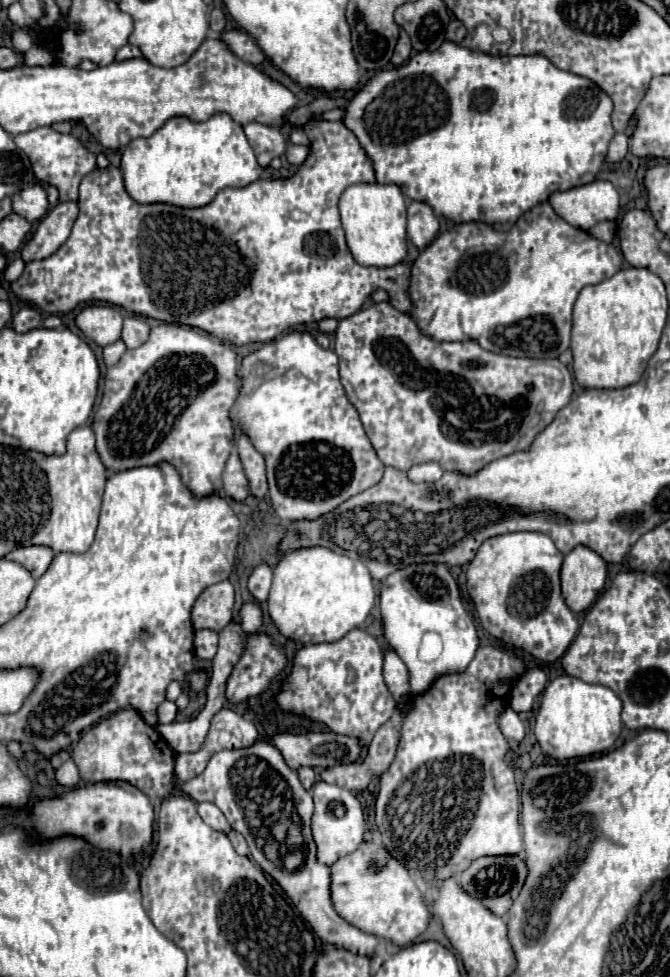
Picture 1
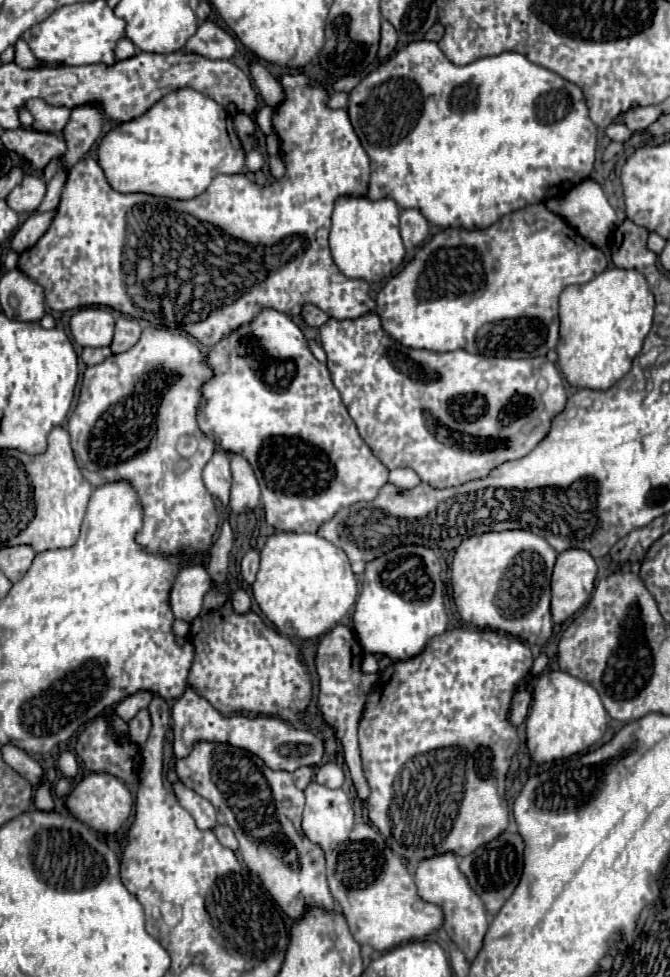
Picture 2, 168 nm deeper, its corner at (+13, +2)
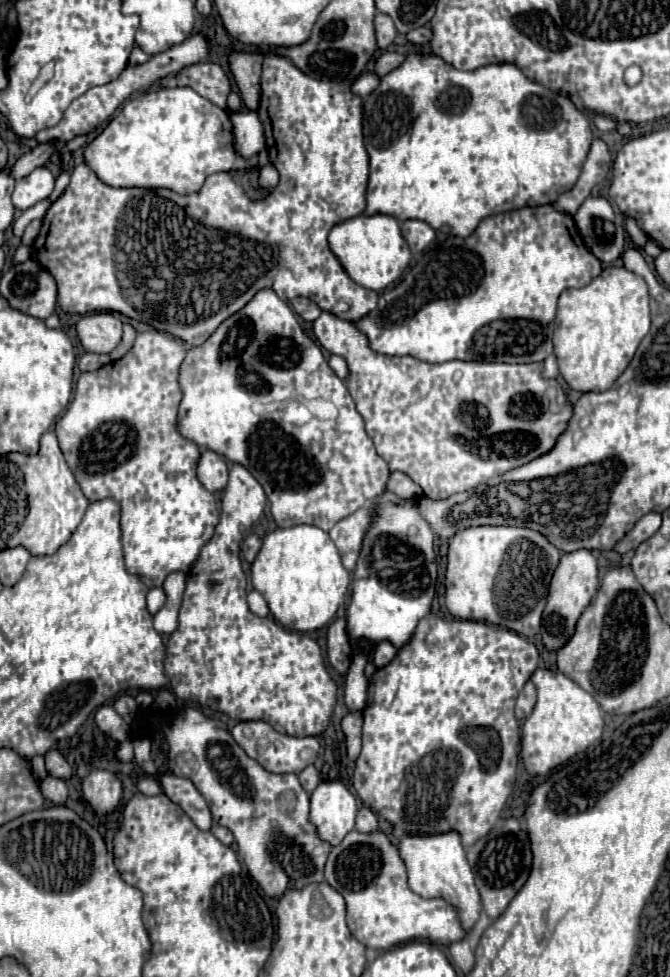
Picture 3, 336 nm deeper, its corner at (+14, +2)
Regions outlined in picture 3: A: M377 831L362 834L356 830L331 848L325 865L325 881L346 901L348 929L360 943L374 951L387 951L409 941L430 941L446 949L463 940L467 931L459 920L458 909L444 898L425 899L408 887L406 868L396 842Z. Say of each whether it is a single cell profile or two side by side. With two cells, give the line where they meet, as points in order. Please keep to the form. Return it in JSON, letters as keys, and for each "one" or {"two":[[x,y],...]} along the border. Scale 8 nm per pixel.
{"A":"one"}

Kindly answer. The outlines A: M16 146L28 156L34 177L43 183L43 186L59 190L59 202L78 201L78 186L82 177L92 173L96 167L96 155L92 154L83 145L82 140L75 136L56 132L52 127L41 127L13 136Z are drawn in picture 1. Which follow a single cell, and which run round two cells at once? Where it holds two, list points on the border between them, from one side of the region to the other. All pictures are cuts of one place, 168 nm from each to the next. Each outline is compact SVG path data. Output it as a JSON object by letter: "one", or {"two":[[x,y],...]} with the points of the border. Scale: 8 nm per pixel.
{"A":"one"}

